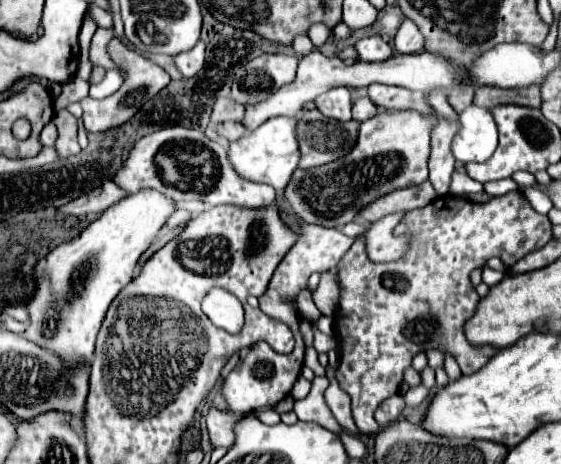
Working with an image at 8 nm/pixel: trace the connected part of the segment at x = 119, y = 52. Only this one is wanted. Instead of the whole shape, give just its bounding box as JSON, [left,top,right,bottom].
[80,38,170,132]

